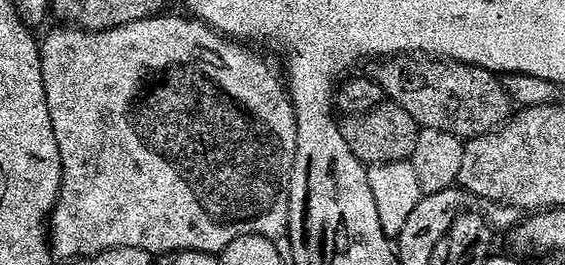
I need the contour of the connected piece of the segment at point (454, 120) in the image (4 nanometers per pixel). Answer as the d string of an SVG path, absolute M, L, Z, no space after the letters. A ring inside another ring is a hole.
M389 57L378 67L381 68L375 79L386 96L407 109L415 117L418 128L426 131L451 133L459 140L468 141L500 131L514 114L514 103L500 78L481 67L434 61L429 57Z

